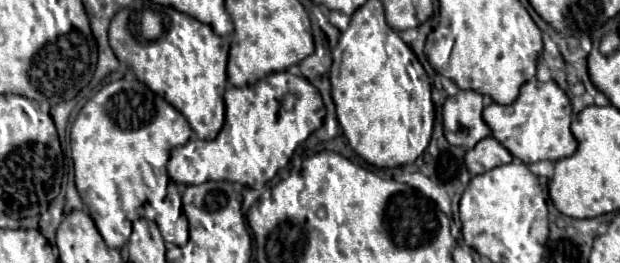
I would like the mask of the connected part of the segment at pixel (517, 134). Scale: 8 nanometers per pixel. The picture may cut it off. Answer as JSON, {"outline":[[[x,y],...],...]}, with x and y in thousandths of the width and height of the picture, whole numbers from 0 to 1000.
{"outline":[[[858,297],[839,342],[832,388],[810,403],[790,395],[781,411],[781,456],[794,494],[794,517],[823,570],[826,593],[842,616],[871,616],[871,608],[903,608],[926,586],[932,540],[919,502],[923,464],[923,395],[916,357],[894,312],[871,312]]]}

